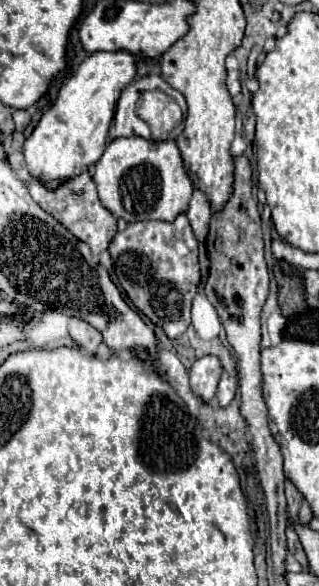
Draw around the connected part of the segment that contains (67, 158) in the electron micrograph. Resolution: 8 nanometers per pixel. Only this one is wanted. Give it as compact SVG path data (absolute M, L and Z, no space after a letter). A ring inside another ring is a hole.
M126 50L88 54L74 76L60 88L54 106L42 114L38 126L24 142L24 158L34 178L42 178L46 186L58 186L58 182L90 168L104 154L116 102L120 92L136 78L138 60L140 56Z

